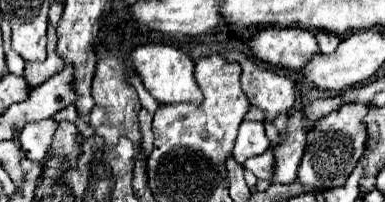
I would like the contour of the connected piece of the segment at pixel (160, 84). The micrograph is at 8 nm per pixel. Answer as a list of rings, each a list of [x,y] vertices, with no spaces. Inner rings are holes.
[[[143,44],[131,52],[131,62],[143,86],[151,92],[151,96],[159,104],[179,104],[179,102],[201,104],[203,94],[193,78],[193,60],[185,52],[169,44]]]

